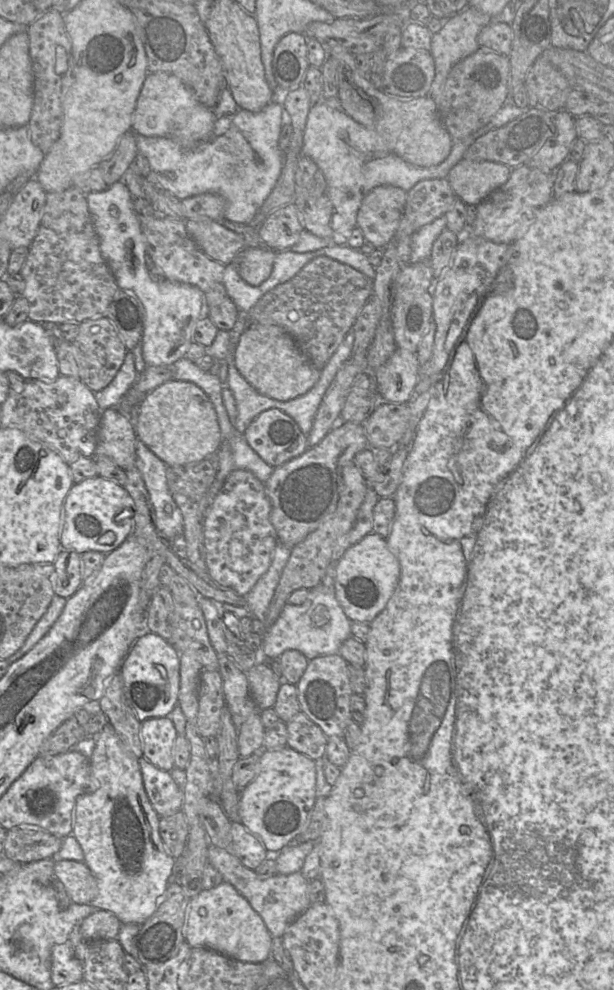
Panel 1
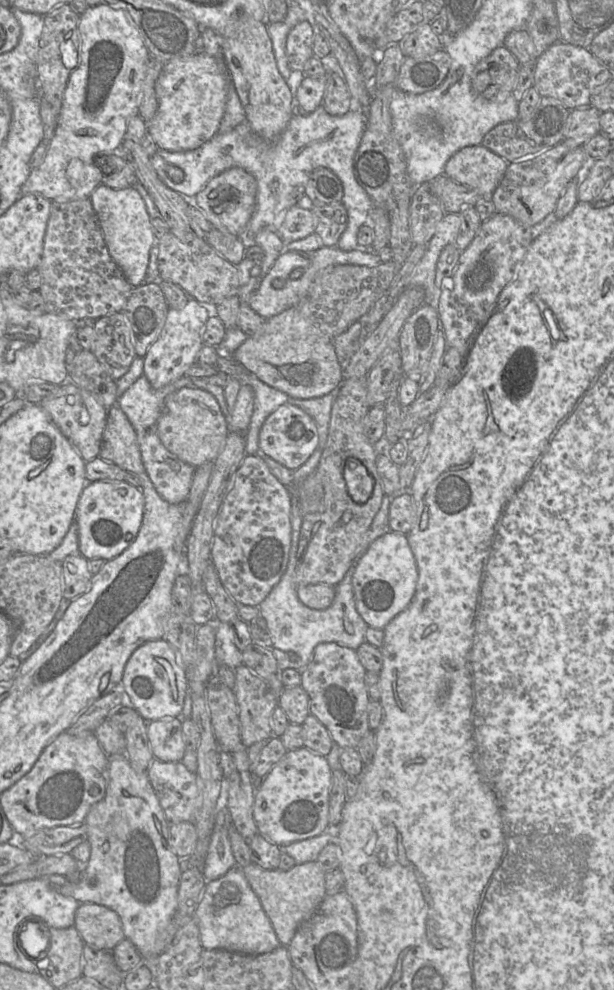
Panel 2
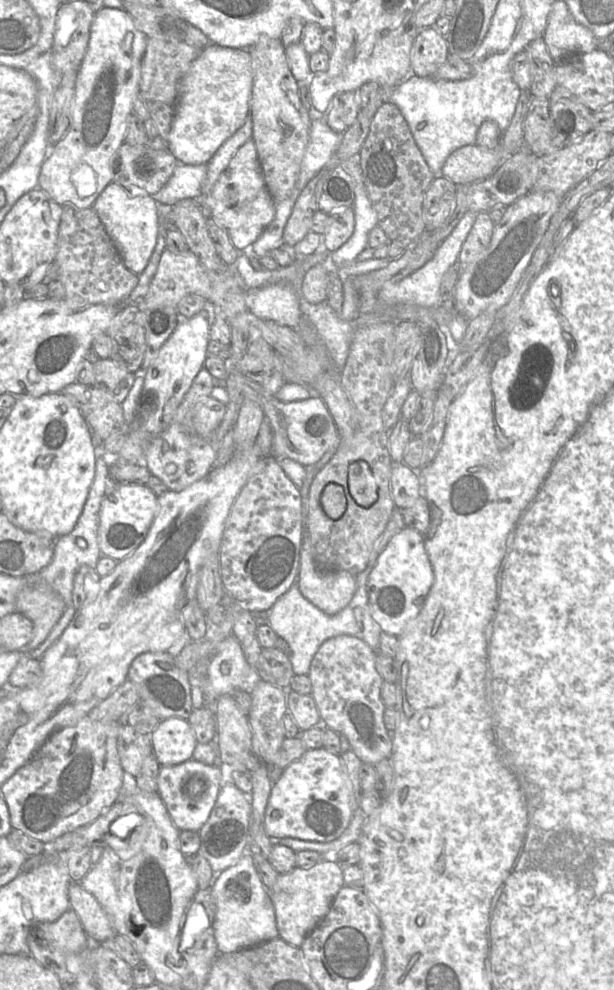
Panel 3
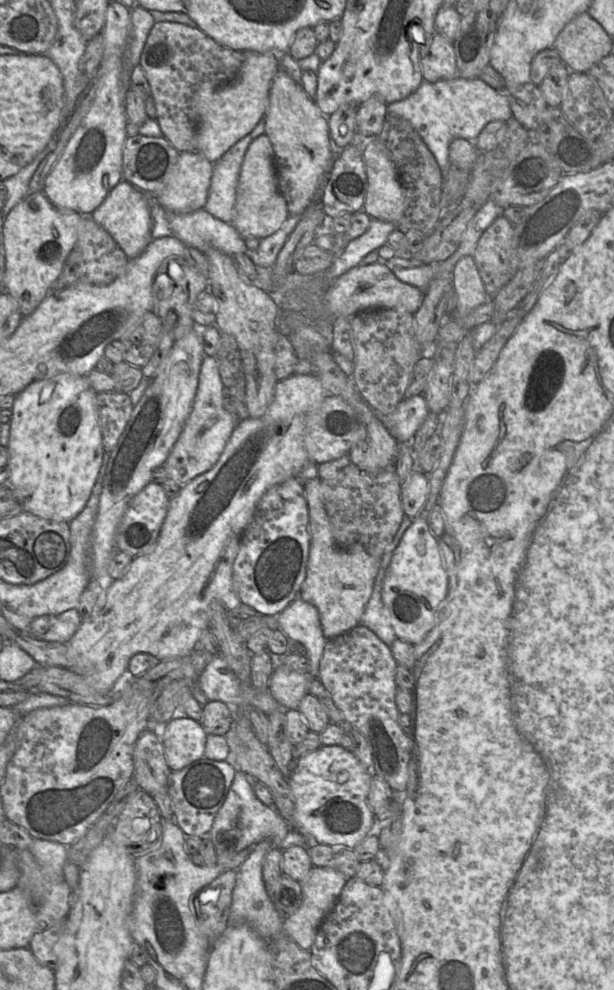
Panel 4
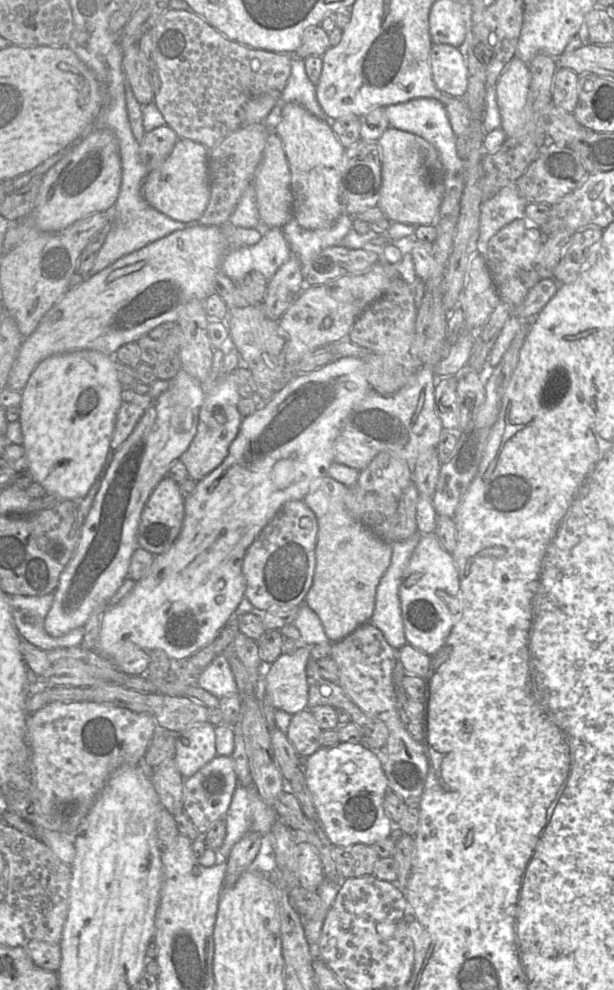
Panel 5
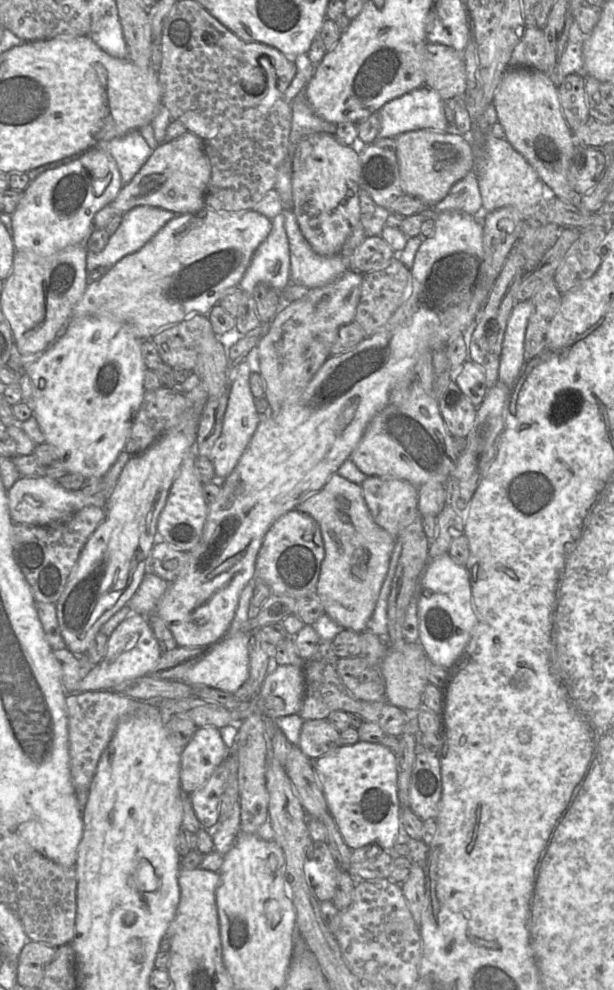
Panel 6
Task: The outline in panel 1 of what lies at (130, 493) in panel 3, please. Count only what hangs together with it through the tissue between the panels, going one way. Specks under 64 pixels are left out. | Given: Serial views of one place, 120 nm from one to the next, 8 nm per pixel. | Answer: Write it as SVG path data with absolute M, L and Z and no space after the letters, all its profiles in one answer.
M93 476L75 483L64 501L64 525L61 531L62 549L79 554L98 551L108 554L116 550L134 530L134 519L120 522L115 517L126 508L134 508L134 501L120 484L101 476Z

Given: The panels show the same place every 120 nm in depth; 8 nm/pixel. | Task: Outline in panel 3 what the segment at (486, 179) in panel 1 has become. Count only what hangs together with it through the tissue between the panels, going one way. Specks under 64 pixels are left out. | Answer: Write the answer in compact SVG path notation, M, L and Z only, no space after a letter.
M473 143L452 152L444 163L442 174L456 185L469 185L491 176L501 163L499 149Z

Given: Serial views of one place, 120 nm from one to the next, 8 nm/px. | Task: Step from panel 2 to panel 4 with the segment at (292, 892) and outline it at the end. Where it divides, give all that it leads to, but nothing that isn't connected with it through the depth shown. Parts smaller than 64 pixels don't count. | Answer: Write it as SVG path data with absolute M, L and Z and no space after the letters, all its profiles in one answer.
M313 866L307 876L299 882L302 889L301 905L294 913L284 916L284 934L290 937L300 948L309 951L320 924L336 904L346 882L347 877L338 870Z

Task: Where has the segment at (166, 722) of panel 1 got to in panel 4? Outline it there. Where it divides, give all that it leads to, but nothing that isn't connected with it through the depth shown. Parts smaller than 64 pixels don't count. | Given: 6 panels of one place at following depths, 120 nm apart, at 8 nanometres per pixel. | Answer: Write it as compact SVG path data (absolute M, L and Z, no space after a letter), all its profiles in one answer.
M177 715L162 728L161 742L171 771L177 771L204 757L207 733L199 721Z

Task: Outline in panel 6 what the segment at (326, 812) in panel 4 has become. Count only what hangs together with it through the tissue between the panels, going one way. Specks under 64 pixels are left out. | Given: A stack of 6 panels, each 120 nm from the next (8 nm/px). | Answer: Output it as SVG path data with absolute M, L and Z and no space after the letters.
M358 741L313 760L313 766L329 812L345 843L352 850L370 844L390 849L400 830L396 753L381 743Z

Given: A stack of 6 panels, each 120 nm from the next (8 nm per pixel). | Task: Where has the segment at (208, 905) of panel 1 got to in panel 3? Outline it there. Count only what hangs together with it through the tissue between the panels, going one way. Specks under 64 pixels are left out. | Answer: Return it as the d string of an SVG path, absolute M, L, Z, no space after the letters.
M249 853L221 873L214 873L211 884L216 914L214 936L219 954L243 950L278 937L274 906Z

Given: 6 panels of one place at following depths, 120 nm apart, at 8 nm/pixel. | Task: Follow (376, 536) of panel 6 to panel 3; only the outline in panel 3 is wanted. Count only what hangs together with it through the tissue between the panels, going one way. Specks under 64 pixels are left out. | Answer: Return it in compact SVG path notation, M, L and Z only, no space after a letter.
M305 524L300 549L298 587L301 594L328 615L343 610L356 591L356 575L347 571L324 570L314 561Z

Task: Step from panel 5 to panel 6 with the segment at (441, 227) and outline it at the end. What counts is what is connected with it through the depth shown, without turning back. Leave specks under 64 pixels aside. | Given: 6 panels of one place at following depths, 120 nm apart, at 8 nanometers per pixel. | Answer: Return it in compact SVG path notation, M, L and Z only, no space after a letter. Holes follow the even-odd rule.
M427 85L389 101L378 113L381 122L378 138L393 138L402 133L416 130L446 132L449 128L443 99ZM474 171L457 181L451 187L448 195L433 206L434 219L443 211L459 211L471 215L482 214L479 178Z

